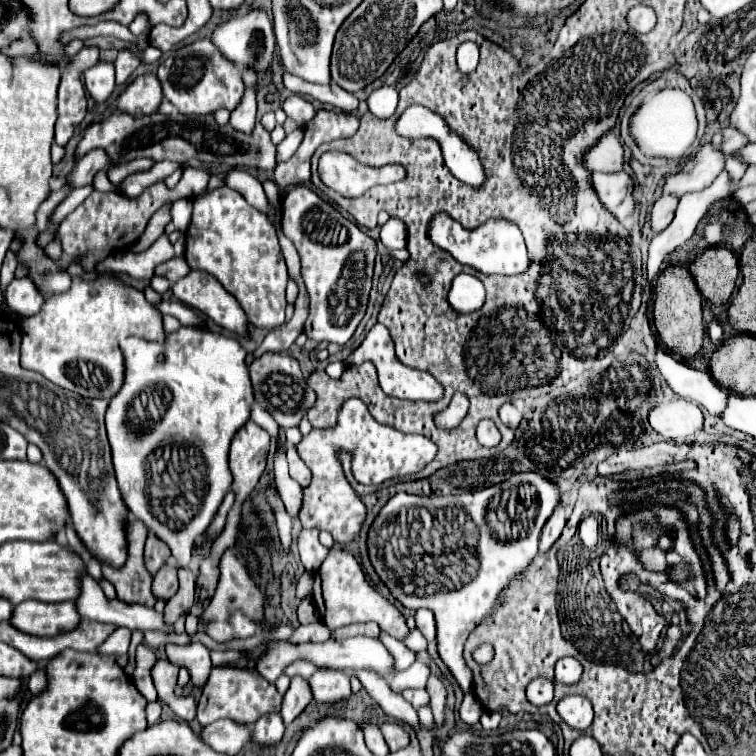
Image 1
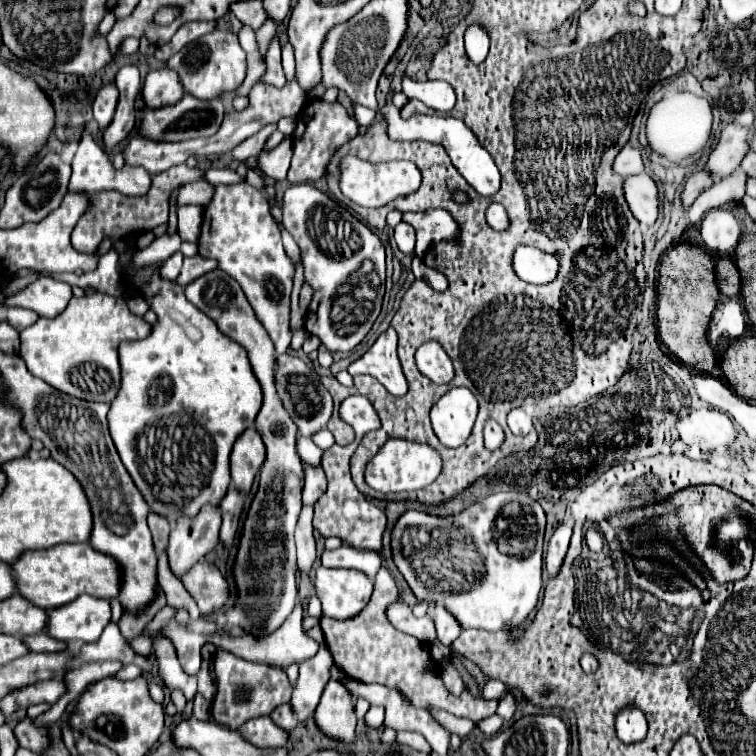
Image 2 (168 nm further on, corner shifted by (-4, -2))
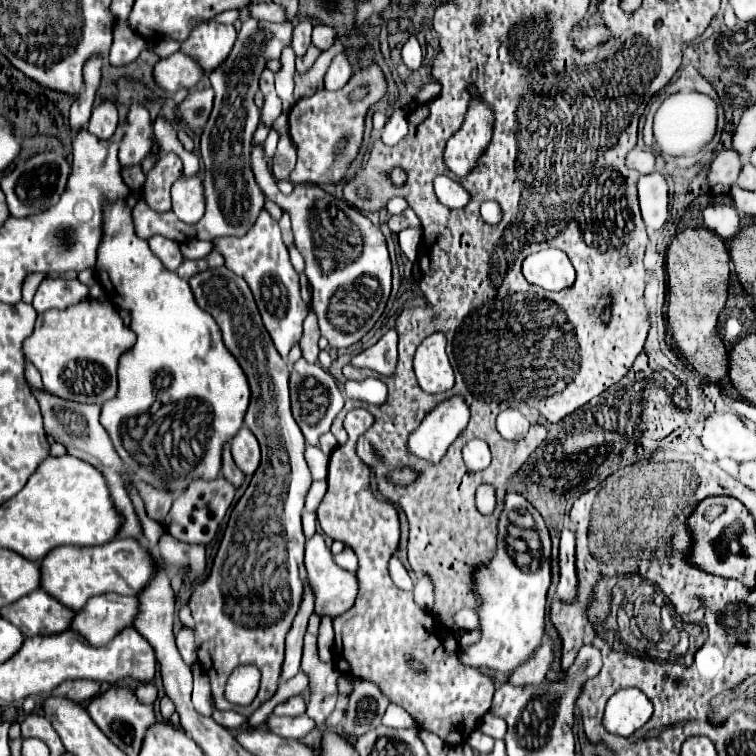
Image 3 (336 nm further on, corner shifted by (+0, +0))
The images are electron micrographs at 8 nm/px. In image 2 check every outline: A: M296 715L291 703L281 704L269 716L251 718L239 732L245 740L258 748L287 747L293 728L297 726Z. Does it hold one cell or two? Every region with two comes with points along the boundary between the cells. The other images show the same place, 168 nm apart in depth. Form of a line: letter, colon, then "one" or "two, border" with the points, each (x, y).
A: two, border (269, 714), (269, 717), (279, 727), (290, 731)

